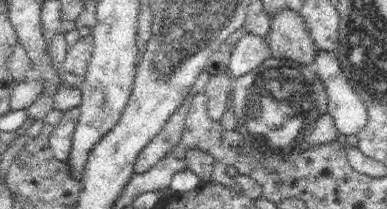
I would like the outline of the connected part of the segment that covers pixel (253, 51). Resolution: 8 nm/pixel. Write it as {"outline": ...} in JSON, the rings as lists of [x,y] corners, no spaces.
{"outline":[[[243,34],[231,52],[225,72],[229,74],[231,80],[237,80],[239,76],[257,68],[267,56],[269,56],[269,46],[265,38],[255,34]]]}

